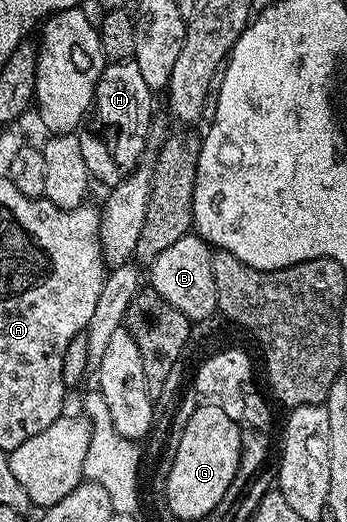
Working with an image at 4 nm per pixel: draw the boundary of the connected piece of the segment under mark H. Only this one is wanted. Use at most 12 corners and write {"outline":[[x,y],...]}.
{"outline":[[134,59],[104,67],[78,133],[114,186],[149,148],[151,88]]}

